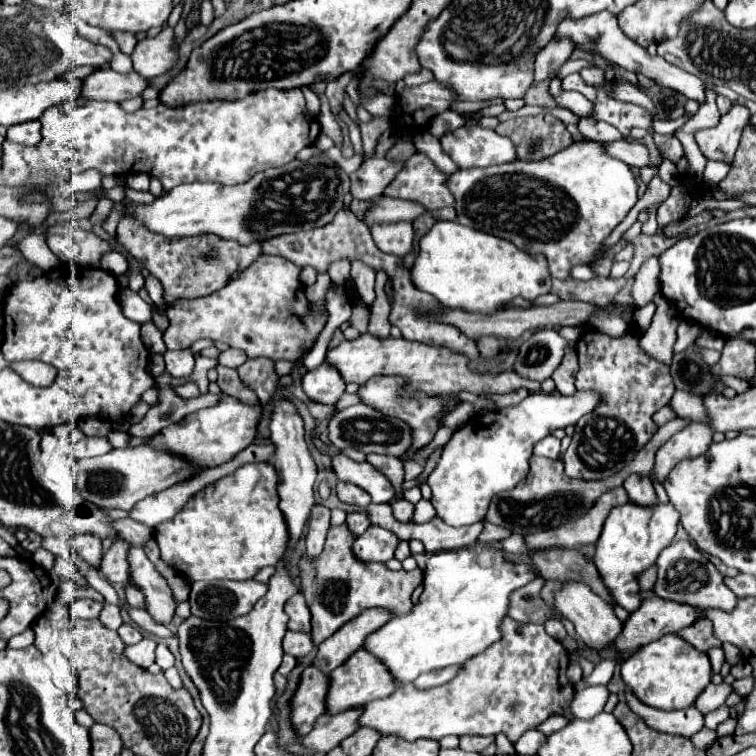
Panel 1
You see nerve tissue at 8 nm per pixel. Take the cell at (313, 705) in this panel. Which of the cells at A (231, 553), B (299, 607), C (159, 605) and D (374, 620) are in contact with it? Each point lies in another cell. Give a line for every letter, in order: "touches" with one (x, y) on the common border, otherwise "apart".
A: apart
B: apart
C: apart
D: touches (320, 669)

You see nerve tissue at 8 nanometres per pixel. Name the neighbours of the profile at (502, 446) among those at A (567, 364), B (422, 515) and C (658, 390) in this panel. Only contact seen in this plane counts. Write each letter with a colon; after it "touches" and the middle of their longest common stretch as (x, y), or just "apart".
A: touches (566, 395)
B: touches (433, 507)
C: touches (596, 406)

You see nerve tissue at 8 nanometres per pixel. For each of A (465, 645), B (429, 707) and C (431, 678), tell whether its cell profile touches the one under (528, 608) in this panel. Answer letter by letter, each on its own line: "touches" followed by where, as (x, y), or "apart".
A: touches (518, 589)
B: touches (524, 622)
C: apart

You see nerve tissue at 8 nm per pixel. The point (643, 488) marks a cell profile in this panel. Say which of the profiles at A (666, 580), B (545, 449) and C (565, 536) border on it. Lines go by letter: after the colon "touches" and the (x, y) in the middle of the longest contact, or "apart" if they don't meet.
A: apart
B: apart
C: touches (626, 492)

